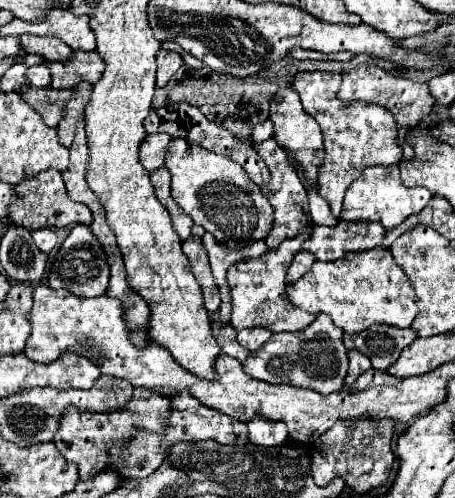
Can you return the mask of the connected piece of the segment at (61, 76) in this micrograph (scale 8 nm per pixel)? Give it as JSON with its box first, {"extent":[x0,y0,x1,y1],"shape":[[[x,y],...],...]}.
{"extent":[48,51,104,89],"shape":[[[74,51],[66,63],[48,63],[54,89],[72,89],[78,79],[94,83],[104,71],[102,57],[96,51]]]}

